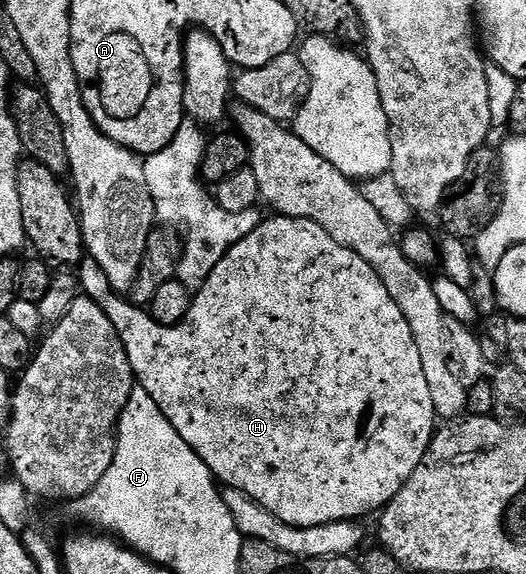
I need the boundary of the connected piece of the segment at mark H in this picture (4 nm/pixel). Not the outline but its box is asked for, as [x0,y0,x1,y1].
[77,217,436,527]

